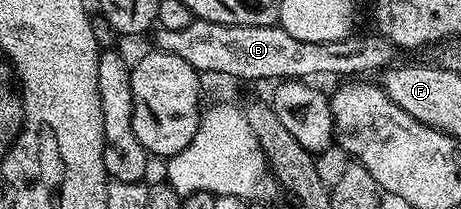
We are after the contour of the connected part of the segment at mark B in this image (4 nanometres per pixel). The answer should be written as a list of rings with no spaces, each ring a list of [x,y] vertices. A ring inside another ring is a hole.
[[[193,19],[190,23],[190,27],[182,28],[178,31],[166,31],[165,29],[157,28],[156,33],[156,45],[155,48],[161,53],[169,53],[170,55],[178,55],[178,59],[186,59],[186,63],[190,63],[190,67],[194,67],[200,73],[204,72],[221,72],[222,75],[232,75],[237,82],[243,83],[243,81],[268,81],[271,77],[275,79],[316,79],[312,77],[340,77],[336,79],[352,79],[357,75],[368,75],[364,73],[372,73],[375,69],[383,70],[386,66],[389,66],[392,62],[392,53],[394,54],[394,46],[385,40],[384,37],[379,35],[371,35],[372,37],[359,37],[359,35],[353,35],[342,39],[341,41],[327,41],[326,43],[310,43],[306,39],[294,39],[294,35],[287,33],[285,29],[281,29],[279,24],[275,25],[223,25],[222,23],[214,23],[213,21],[202,21],[199,19]]]

